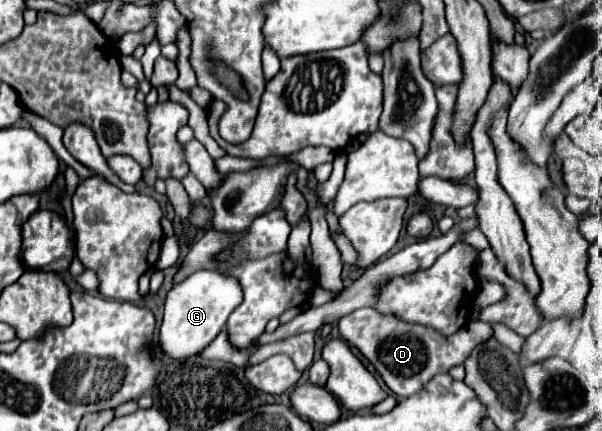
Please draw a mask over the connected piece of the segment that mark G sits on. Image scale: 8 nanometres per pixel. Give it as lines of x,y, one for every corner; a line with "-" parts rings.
198,271
174,285
166,297
164,321
158,331
158,347
170,359
186,359
204,351
226,325
230,313
242,303
242,289
234,279
226,279
216,271

